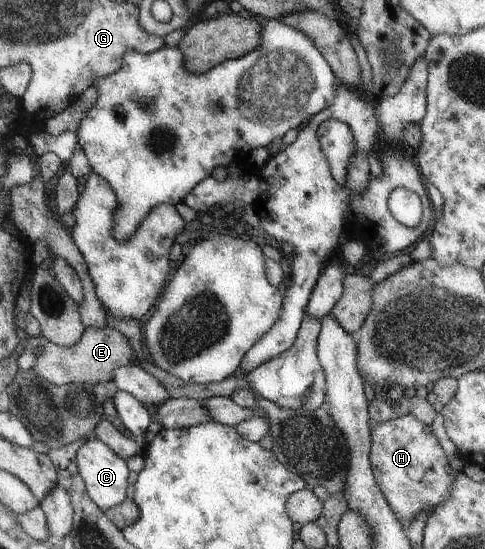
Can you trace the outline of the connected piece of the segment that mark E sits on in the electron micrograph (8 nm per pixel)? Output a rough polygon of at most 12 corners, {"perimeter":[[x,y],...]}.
{"perimeter":[[86,326],[46,344],[33,368],[56,386],[106,384],[130,365],[122,332]]}

